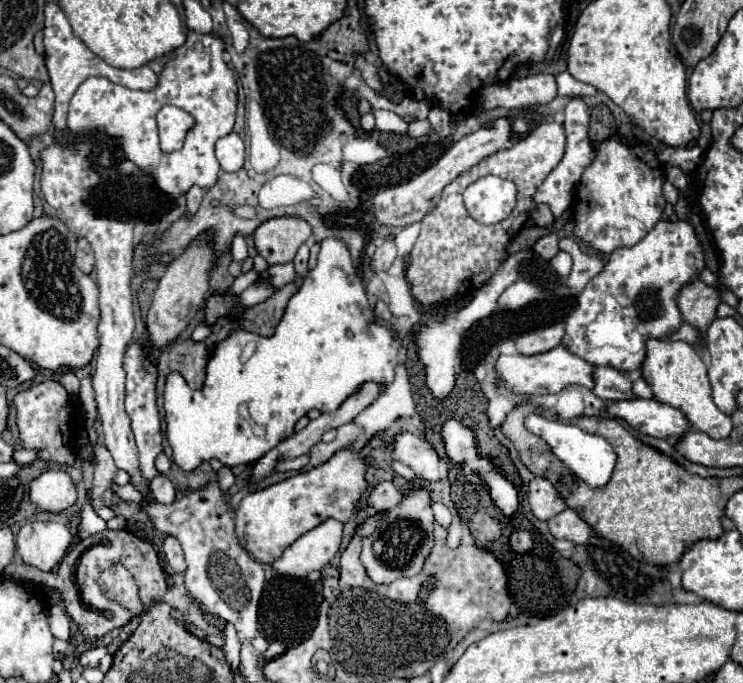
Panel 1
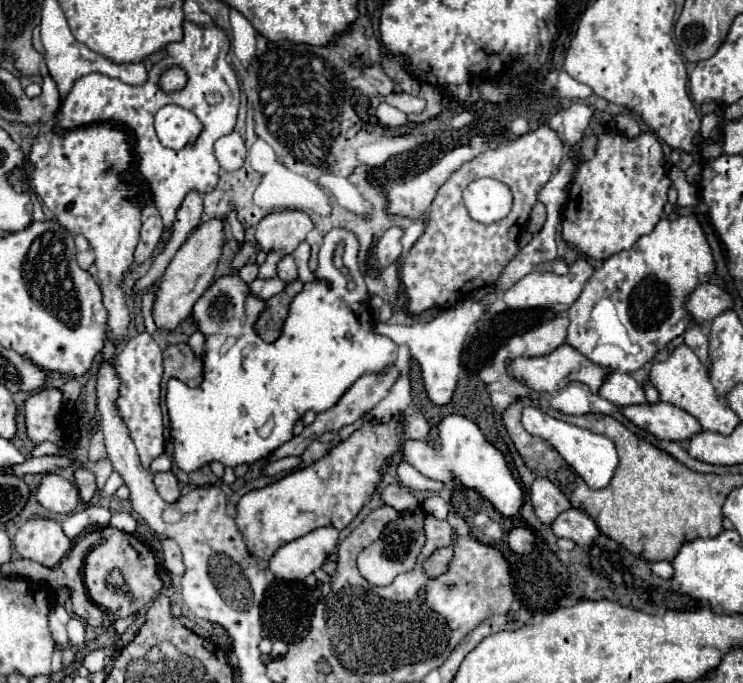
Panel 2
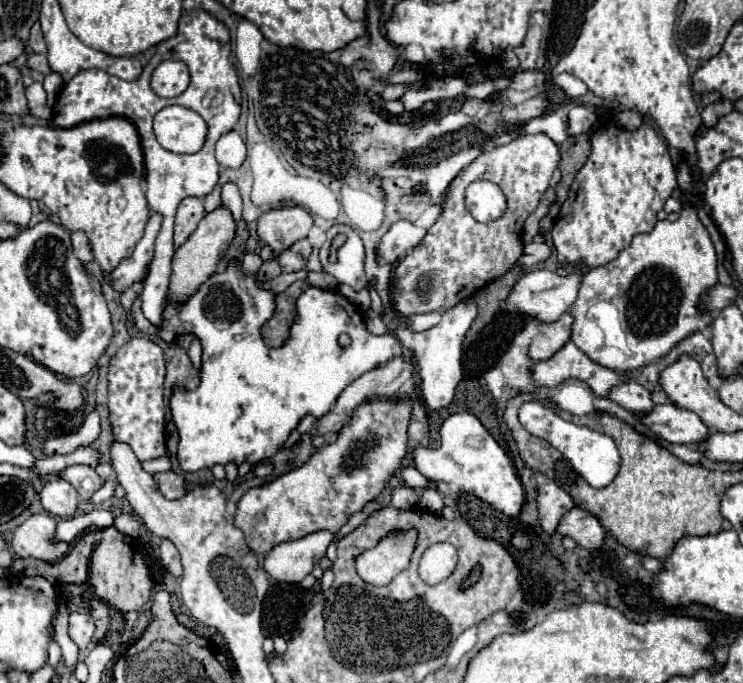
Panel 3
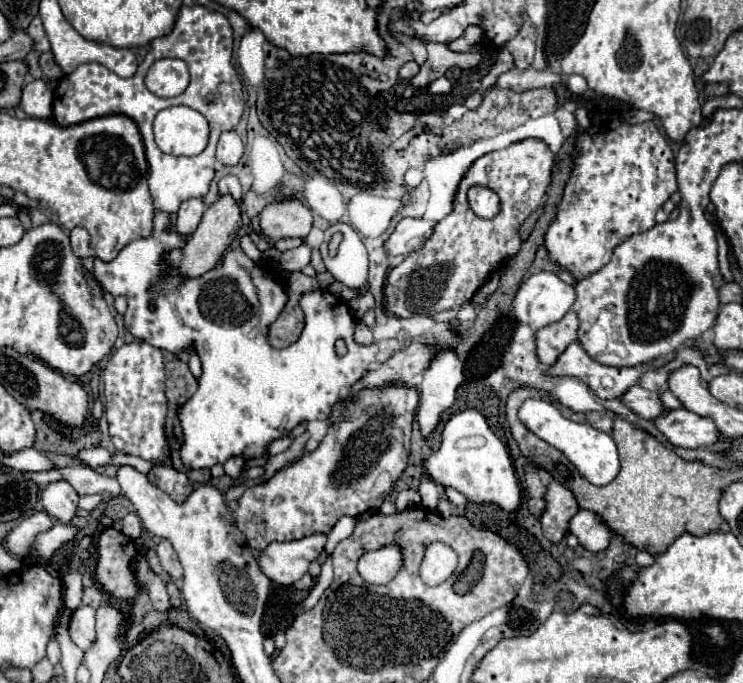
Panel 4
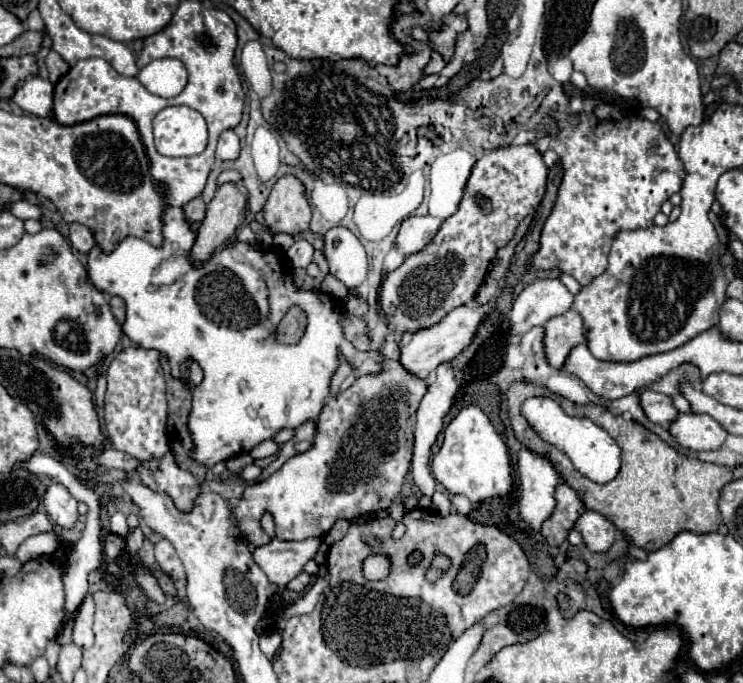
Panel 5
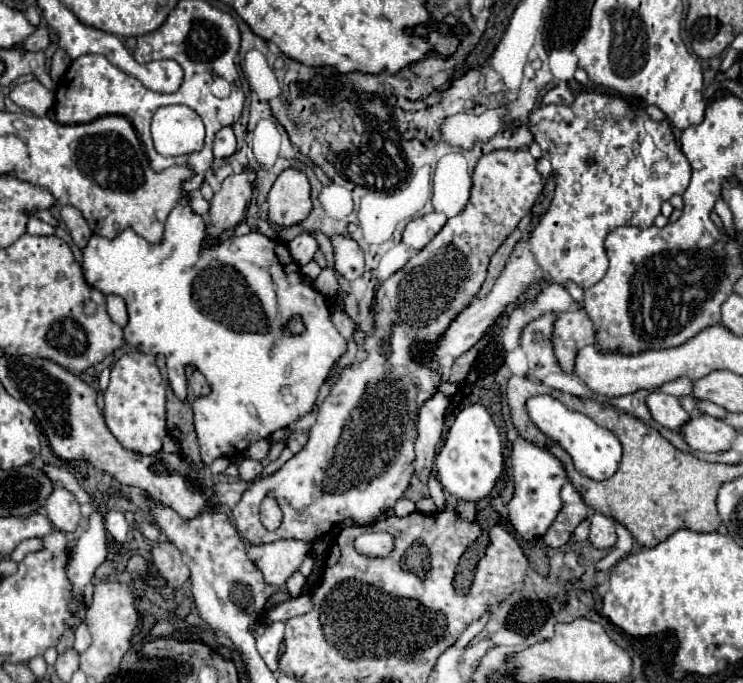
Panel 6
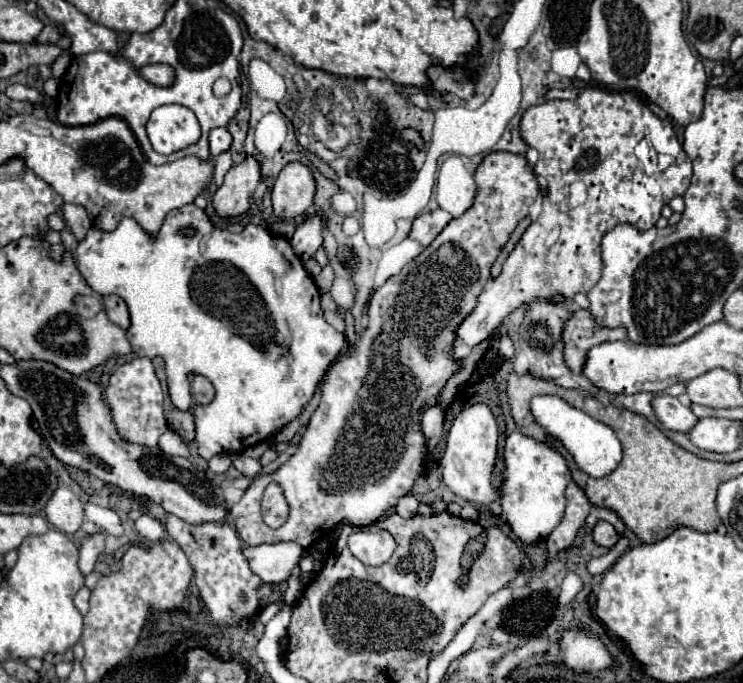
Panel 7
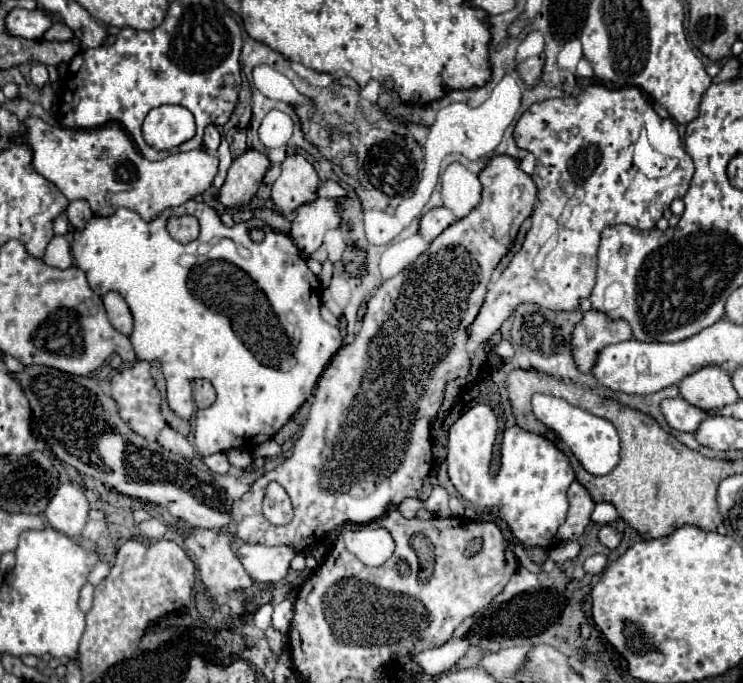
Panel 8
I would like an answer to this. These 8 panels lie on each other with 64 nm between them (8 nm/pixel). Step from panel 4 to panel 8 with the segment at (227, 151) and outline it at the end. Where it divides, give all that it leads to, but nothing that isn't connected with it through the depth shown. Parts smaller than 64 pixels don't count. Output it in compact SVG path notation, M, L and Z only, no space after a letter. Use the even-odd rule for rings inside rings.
M208 126L206 132L204 132L204 146L208 152L216 152L218 146L220 146L220 132L216 126Z

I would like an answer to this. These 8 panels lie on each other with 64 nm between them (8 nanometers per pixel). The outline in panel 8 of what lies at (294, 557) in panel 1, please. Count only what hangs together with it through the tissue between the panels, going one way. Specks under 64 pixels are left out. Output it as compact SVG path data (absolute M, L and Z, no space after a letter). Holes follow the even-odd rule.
M242 544L236 552L246 572L254 582L276 584L288 574L292 558L298 554L294 546L262 546L262 544Z

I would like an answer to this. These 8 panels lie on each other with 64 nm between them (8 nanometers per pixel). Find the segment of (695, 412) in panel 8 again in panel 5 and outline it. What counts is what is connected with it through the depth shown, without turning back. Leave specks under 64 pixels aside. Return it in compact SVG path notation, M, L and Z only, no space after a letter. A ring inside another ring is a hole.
M642 390L638 392L638 398L640 398L640 408L644 410L650 422L668 424L668 420L672 420L672 416L676 416L678 412L666 394L660 394L654 390Z

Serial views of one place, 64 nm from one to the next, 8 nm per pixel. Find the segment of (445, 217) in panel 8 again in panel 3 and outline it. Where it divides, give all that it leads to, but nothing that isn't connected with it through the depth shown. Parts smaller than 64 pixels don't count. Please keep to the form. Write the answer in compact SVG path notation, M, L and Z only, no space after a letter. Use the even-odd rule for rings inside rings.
M406 220L396 222L382 236L382 240L378 244L378 254L382 256L382 260L386 264L392 264L398 258L406 256L424 238L424 234L426 234L424 228L416 228L410 222L406 222Z

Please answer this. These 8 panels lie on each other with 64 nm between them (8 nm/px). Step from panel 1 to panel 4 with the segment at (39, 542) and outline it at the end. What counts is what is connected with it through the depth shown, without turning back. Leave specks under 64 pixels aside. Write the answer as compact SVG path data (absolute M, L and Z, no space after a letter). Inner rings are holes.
M34 512L26 520L22 520L16 528L12 528L12 532L6 536L8 550L16 558L28 556L36 546L36 536L40 532L50 530L52 526L54 526L54 518L48 512Z

